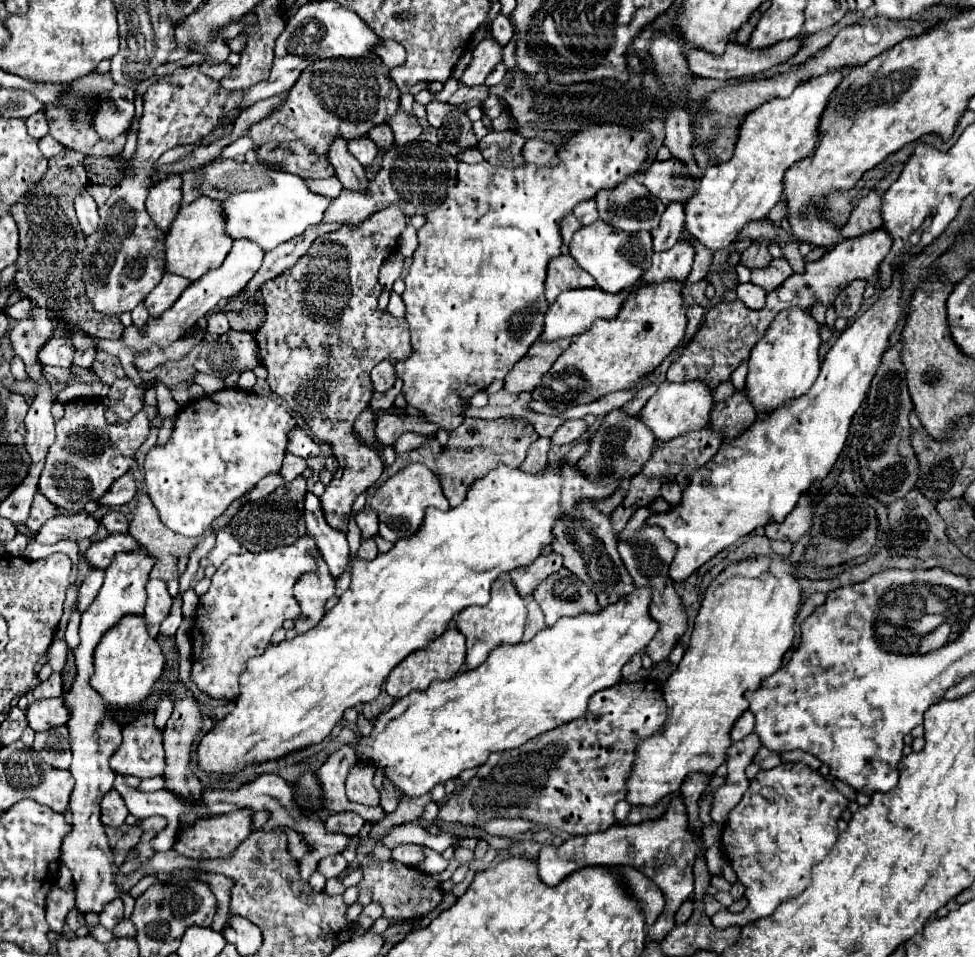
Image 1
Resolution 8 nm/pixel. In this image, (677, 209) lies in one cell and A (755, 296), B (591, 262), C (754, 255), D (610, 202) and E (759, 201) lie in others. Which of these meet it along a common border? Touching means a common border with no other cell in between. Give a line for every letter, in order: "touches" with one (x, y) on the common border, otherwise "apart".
A: apart
B: touches (652, 243)
C: apart
D: touches (659, 220)
E: touches (685, 216)

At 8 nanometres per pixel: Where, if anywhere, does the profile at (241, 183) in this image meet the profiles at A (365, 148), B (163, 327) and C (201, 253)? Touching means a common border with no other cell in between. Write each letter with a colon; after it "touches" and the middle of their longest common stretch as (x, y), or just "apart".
A: apart
B: touches (252, 241)
C: touches (224, 212)

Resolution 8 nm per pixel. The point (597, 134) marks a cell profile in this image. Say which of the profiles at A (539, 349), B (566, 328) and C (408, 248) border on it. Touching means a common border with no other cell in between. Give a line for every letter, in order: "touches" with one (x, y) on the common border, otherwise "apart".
A: touches (521, 358)
B: touches (543, 320)
C: touches (417, 241)

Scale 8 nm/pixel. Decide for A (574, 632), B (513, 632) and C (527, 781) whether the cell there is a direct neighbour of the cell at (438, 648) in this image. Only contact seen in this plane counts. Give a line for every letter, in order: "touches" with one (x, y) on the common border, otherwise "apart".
A: touches (429, 685)
B: touches (465, 644)
C: apart

